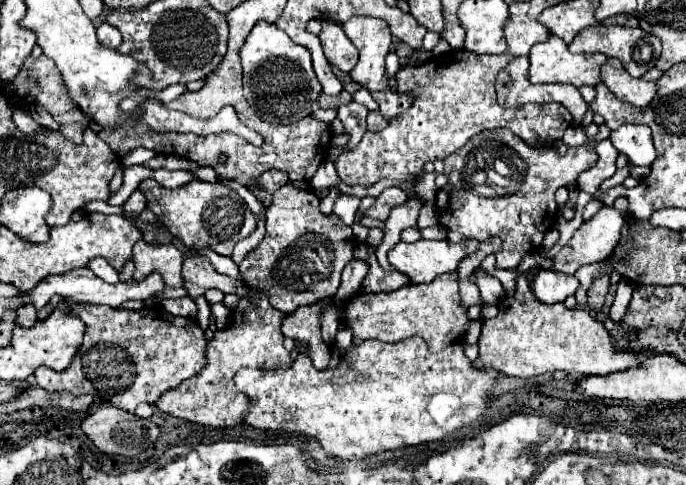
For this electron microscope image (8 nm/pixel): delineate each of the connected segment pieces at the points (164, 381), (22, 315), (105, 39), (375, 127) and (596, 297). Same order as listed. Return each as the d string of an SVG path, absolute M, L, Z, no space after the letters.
M76 305L72 309L86 323L84 343L66 371L40 367L34 383L46 391L90 393L100 399L122 395L122 409L134 413L138 403L156 403L158 397L196 375L206 357L206 337L196 321L174 317L164 307L152 305L148 311L118 311L104 305Z
M28 303L28 305L22 305L16 313L18 313L16 323L22 325L22 327L32 327L32 325L38 321L38 317L36 317L36 307L32 307L30 303Z
M102 23L102 25L98 27L96 35L98 35L98 39L100 39L106 47L118 47L118 45L122 43L120 31L118 31L116 27L112 27L110 23Z
M370 111L370 113L368 113L368 129L372 129L372 131L380 131L380 129L384 129L388 123L390 123L390 119L380 117L378 111Z
M602 273L600 277L596 277L588 289L588 307L592 311L600 311L602 303L604 303L604 297L608 293L608 287L610 287L610 275Z

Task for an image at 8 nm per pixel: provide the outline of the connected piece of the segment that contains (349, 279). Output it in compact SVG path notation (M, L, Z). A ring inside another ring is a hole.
M358 259L356 263L348 263L348 267L344 267L344 275L342 275L342 283L340 283L340 291L336 293L334 301L340 305L340 303L346 303L350 297L354 297L358 291L360 291L360 285L368 273L368 263Z

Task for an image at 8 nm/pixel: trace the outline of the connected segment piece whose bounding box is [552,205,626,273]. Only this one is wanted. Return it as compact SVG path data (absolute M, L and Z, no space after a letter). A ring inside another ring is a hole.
M604 205L594 217L590 217L588 221L584 221L578 231L572 235L572 239L566 243L566 247L560 249L560 253L554 257L554 271L560 273L576 273L582 265L590 265L590 263L600 263L604 259L608 259L620 239L620 229L624 225L626 219L626 211L618 211L616 207L608 207Z

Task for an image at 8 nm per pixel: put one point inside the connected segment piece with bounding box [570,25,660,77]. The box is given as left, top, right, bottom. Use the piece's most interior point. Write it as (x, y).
(633, 47)

